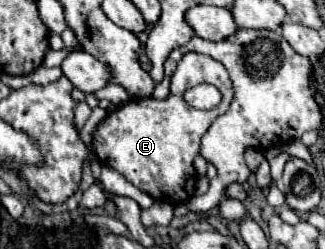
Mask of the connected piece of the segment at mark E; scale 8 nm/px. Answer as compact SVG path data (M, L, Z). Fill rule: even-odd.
M188 53L182 57L172 75L170 91L172 95L164 101L144 97L118 105L100 121L94 133L92 153L102 165L122 173L134 187L148 193L152 199L176 205L188 201L196 191L196 169L192 163L200 151L202 135L220 113L228 111L232 103L232 81L222 63L208 55ZM198 83L212 83L222 91L222 103L216 109L200 111L182 99L184 91L196 87Z

